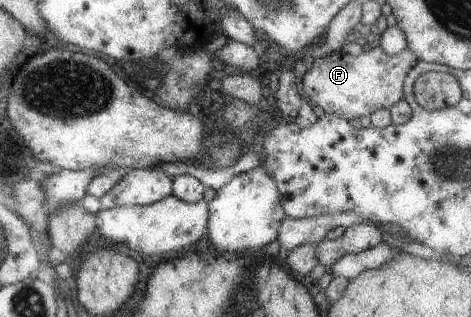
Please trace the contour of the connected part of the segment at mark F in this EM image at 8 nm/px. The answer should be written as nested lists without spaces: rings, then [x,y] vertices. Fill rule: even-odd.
[[[377,44],[354,57],[335,50],[309,61],[309,67],[303,71],[301,85],[303,93],[325,114],[351,120],[370,115],[375,109],[389,110],[391,105],[402,99],[403,79],[416,62],[413,53],[406,48],[391,56],[385,55]]]

